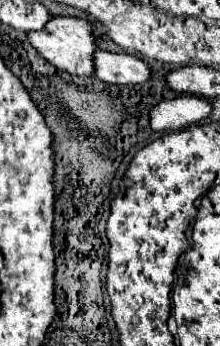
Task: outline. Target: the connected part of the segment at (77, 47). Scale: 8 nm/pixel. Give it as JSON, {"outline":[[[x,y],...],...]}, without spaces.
{"outline":[[[52,17],[44,29],[28,33],[30,45],[52,65],[64,69],[72,75],[92,75],[92,53],[96,51],[96,43],[92,39],[92,27],[86,19],[76,17]]]}

